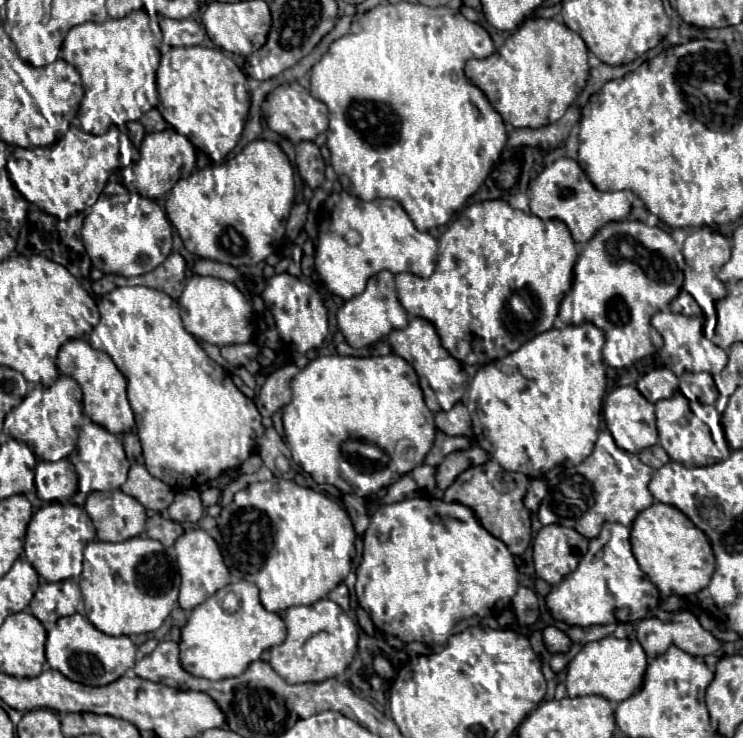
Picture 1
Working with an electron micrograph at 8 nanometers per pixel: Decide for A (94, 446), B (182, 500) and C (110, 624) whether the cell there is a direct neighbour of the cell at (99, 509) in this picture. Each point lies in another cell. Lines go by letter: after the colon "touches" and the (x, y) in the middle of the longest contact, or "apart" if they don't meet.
A: touches (102, 491)
B: apart
C: touches (119, 541)

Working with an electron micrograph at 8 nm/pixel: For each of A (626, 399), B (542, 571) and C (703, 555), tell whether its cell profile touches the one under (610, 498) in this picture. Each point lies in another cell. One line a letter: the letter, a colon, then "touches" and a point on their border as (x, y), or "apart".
A: touches (617, 444)
B: touches (570, 527)
C: touches (640, 512)

